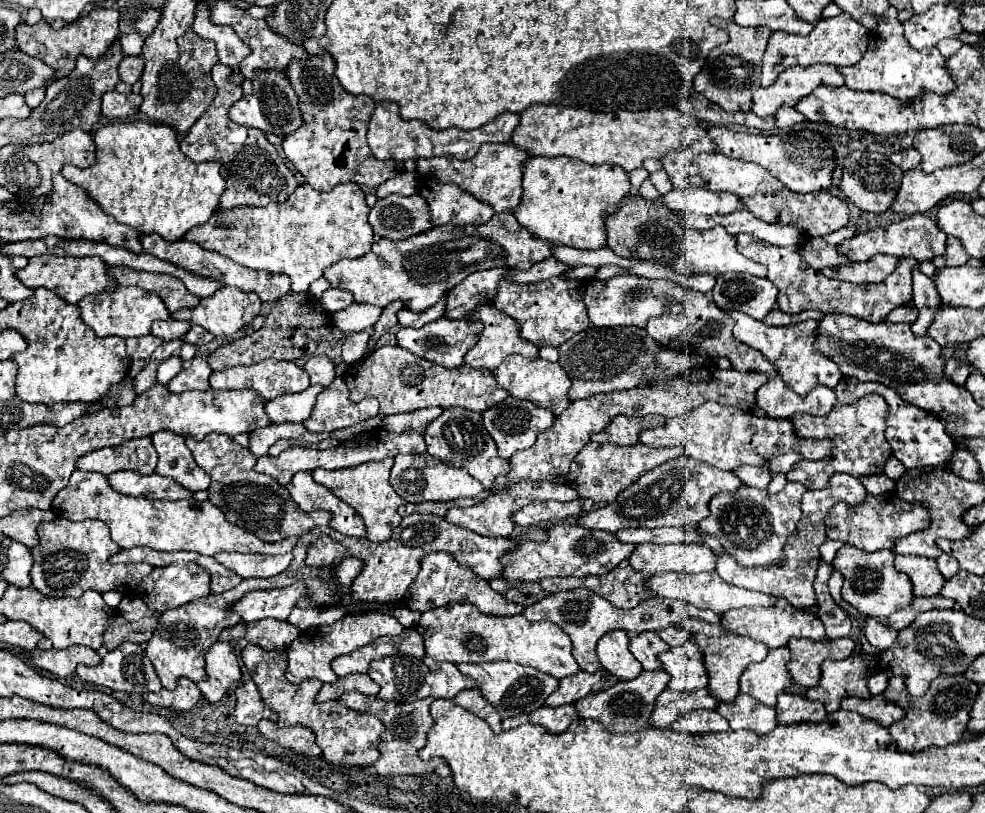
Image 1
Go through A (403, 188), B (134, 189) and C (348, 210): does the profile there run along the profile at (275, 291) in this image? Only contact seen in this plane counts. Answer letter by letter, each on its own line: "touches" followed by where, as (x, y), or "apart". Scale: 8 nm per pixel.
A: apart
B: touches (162, 237)
C: touches (237, 262)

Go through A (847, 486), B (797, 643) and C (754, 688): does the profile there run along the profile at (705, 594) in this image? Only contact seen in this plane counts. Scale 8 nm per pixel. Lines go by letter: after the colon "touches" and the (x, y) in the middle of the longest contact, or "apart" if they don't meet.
A: touches (742, 587)
B: apart
C: apart

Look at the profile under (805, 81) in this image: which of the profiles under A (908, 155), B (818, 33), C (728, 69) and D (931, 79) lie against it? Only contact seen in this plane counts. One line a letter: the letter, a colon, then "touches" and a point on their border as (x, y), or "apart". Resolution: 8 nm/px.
A: apart
B: touches (799, 65)
C: touches (752, 97)
D: touches (842, 75)

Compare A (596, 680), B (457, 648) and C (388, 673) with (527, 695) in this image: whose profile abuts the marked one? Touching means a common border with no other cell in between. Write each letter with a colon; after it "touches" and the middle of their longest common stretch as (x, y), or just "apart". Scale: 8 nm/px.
A: touches (551, 692)
B: touches (512, 662)
C: touches (466, 675)

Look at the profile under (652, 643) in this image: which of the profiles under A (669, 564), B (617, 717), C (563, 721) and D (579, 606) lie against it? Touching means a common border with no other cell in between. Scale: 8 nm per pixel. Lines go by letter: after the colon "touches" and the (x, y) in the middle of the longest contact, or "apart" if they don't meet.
A: apart
B: touches (652, 670)
C: apart
D: touches (643, 632)

